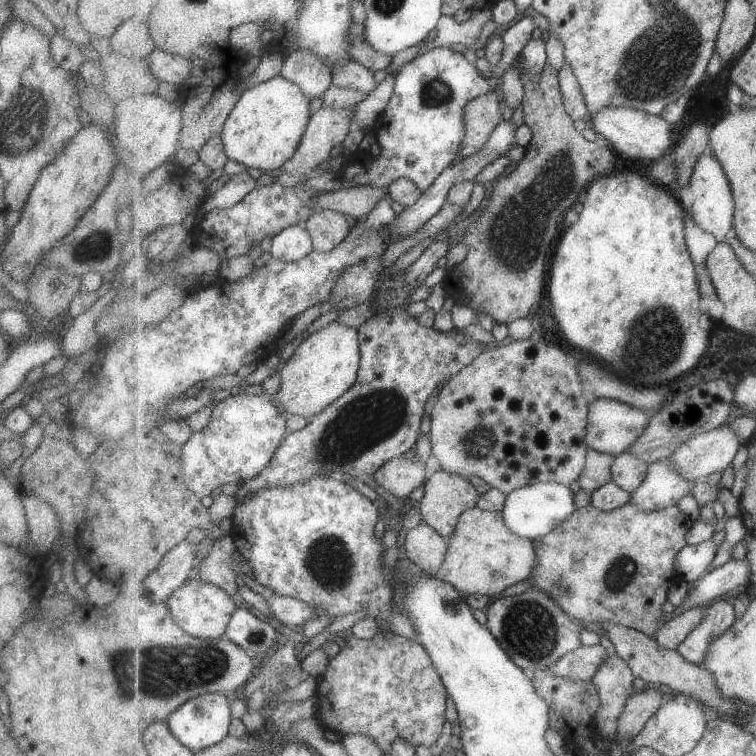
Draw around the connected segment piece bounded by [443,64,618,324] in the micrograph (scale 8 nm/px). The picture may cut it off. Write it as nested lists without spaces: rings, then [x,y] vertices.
[[[549,64],[543,70],[541,82],[531,82],[525,72],[520,72],[525,87],[524,122],[530,127],[533,137],[525,148],[524,159],[510,174],[498,180],[486,208],[478,217],[472,217],[462,239],[468,246],[468,255],[447,273],[443,283],[448,296],[476,311],[489,314],[497,323],[508,324],[529,316],[531,308],[543,298],[543,290],[547,286],[547,262],[555,251],[553,242],[559,240],[557,236],[561,223],[565,222],[566,213],[577,204],[577,196],[587,190],[593,180],[611,174],[617,166],[618,156],[612,148],[607,147],[602,140],[587,140],[573,126],[573,118],[567,114],[559,90],[558,71]]]

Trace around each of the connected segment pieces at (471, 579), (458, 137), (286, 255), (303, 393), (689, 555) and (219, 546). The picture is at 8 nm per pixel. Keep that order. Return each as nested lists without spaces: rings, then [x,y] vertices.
[[[479,507],[461,514],[456,533],[450,538],[447,558],[437,572],[464,595],[501,596],[501,592],[527,579],[536,566],[536,545],[530,538],[515,534],[505,522],[503,512],[484,511]]]
[[[449,46],[437,47],[415,57],[401,68],[396,75],[395,91],[381,118],[383,126],[378,130],[381,154],[374,158],[365,158],[365,168],[350,171],[349,176],[342,181],[341,190],[356,186],[388,188],[399,178],[409,178],[423,190],[435,184],[441,173],[447,170],[457,158],[457,154],[460,154],[468,129],[465,126],[465,107],[468,102],[495,88],[494,81],[485,74],[485,70],[469,62],[464,55],[463,52],[453,52]]]
[[[289,226],[273,239],[271,256],[281,262],[299,262],[314,251],[312,234],[305,226]]]
[[[330,322],[313,332],[296,348],[280,371],[280,387],[276,396],[283,409],[292,416],[302,416],[310,422],[341,398],[357,382],[361,368],[361,342],[358,330]]]
[[[709,538],[707,542],[699,546],[687,545],[677,555],[677,572],[681,574],[682,580],[689,584],[697,582],[705,573],[708,572],[709,564],[719,552],[719,544]]]
[[[226,534],[214,542],[209,553],[199,565],[199,576],[205,582],[221,586],[230,595],[237,592],[237,566],[233,561],[233,552],[238,548],[235,540]]]

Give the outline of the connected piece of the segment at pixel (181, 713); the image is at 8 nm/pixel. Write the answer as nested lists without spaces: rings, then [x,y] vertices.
[[[211,693],[196,696],[185,702],[166,722],[175,738],[194,752],[205,750],[221,742],[230,734],[232,721],[232,697],[226,694]]]

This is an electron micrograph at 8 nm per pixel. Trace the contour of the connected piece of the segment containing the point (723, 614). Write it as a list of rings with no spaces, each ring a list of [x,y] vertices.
[[[716,599],[708,606],[708,617],[677,648],[677,652],[685,660],[699,666],[703,666],[708,661],[713,642],[721,638],[721,634],[731,630],[733,624],[737,622],[737,614],[731,602]]]

